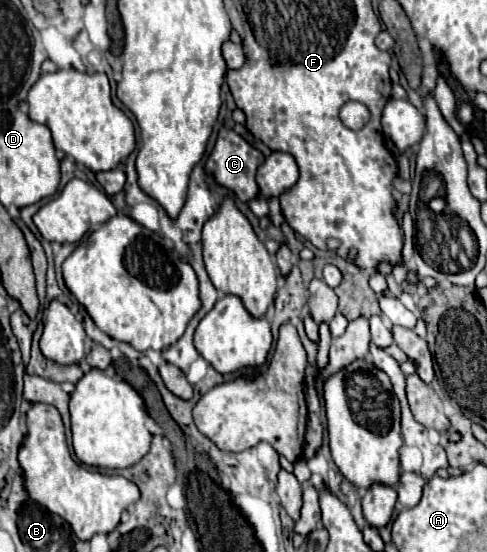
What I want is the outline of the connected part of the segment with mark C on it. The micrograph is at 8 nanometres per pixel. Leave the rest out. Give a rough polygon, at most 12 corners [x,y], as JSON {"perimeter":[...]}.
{"perimeter":[[232,129],[218,133],[206,171],[240,201],[258,195],[264,155]]}

